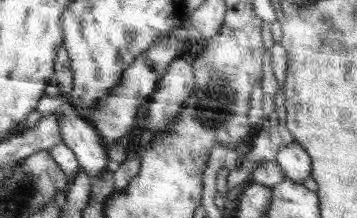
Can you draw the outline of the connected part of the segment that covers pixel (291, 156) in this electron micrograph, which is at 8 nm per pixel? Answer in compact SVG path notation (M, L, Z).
M296 141L280 147L275 161L280 165L285 178L294 180L296 183L303 183L311 175L311 158L306 154L304 147Z

